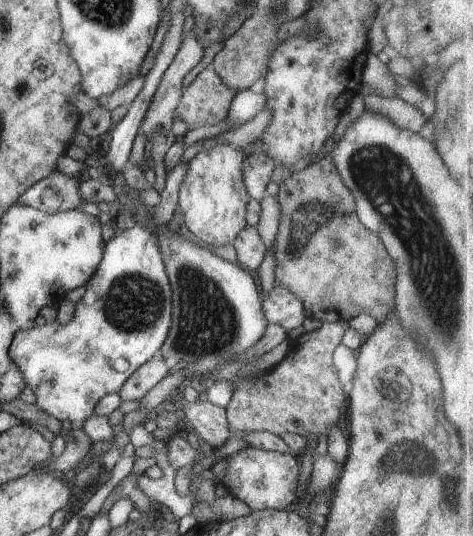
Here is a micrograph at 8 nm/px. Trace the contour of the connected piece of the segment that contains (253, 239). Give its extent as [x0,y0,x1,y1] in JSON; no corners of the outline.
[233,224,267,274]

